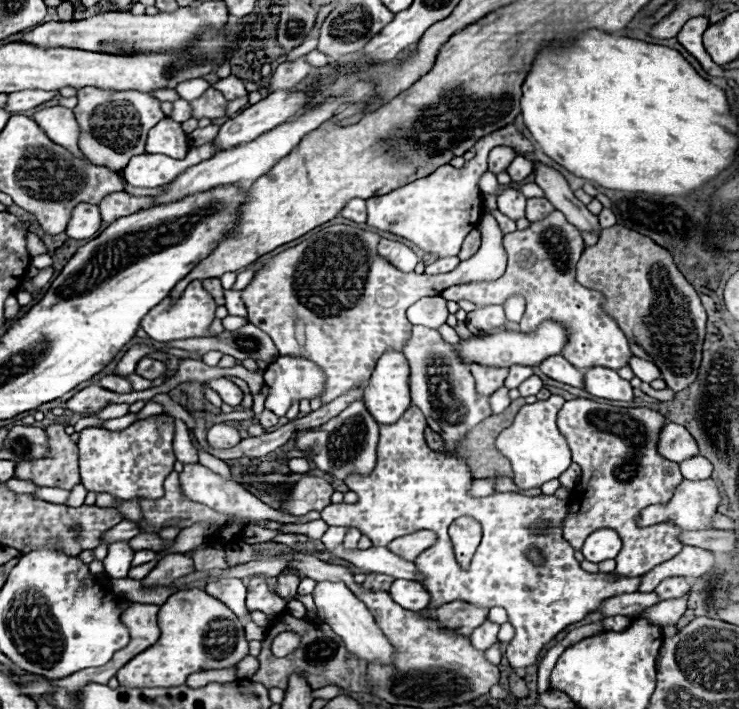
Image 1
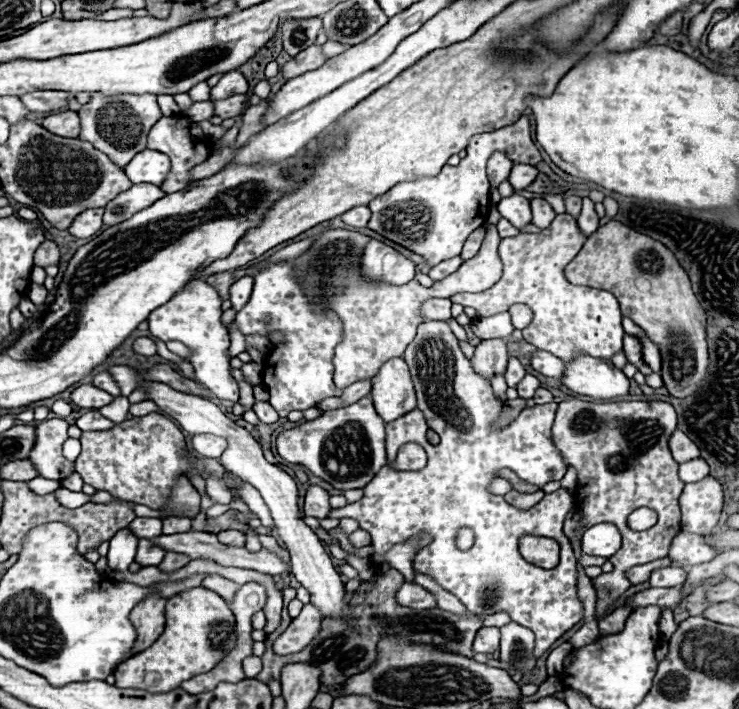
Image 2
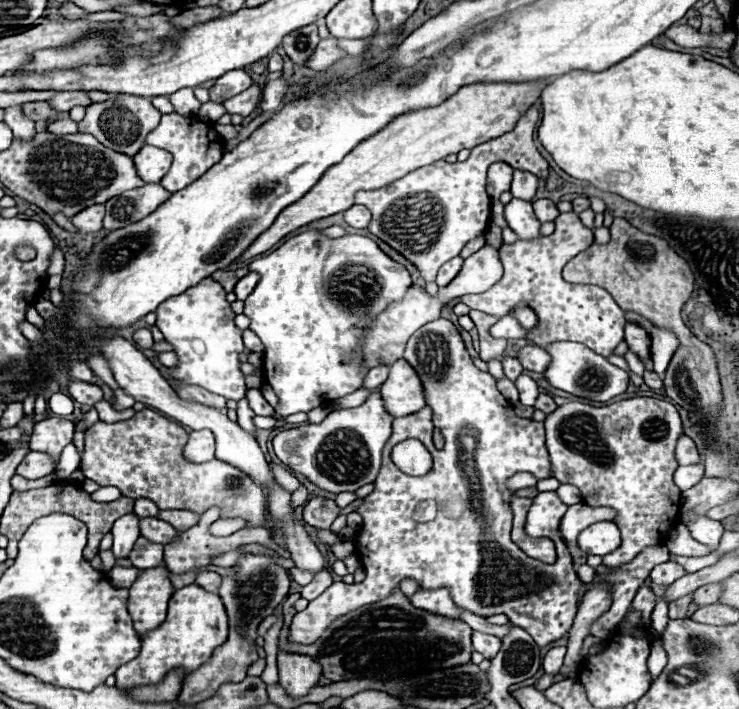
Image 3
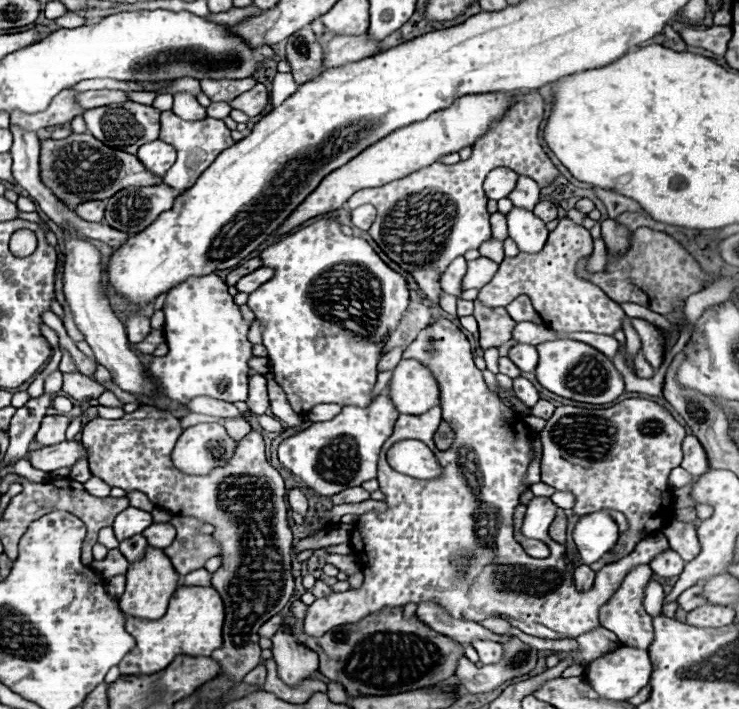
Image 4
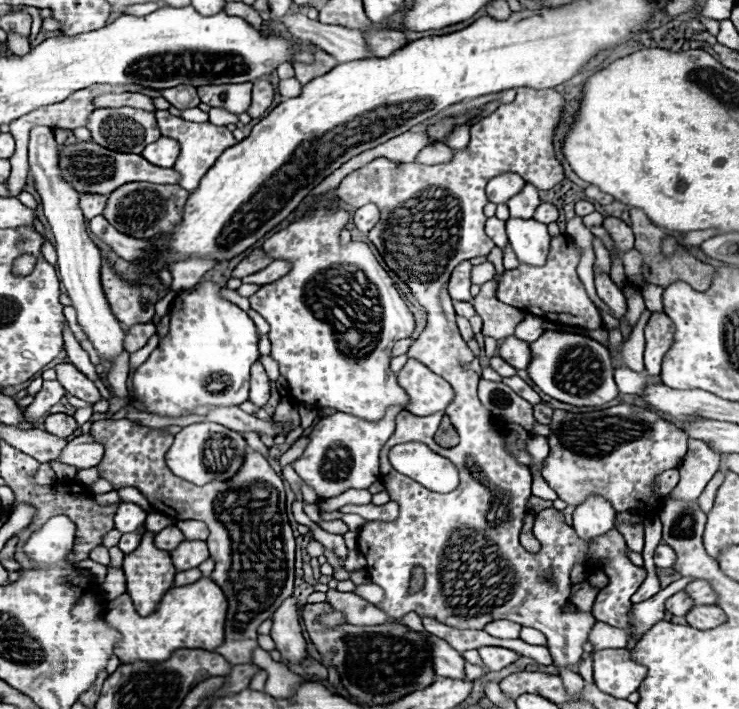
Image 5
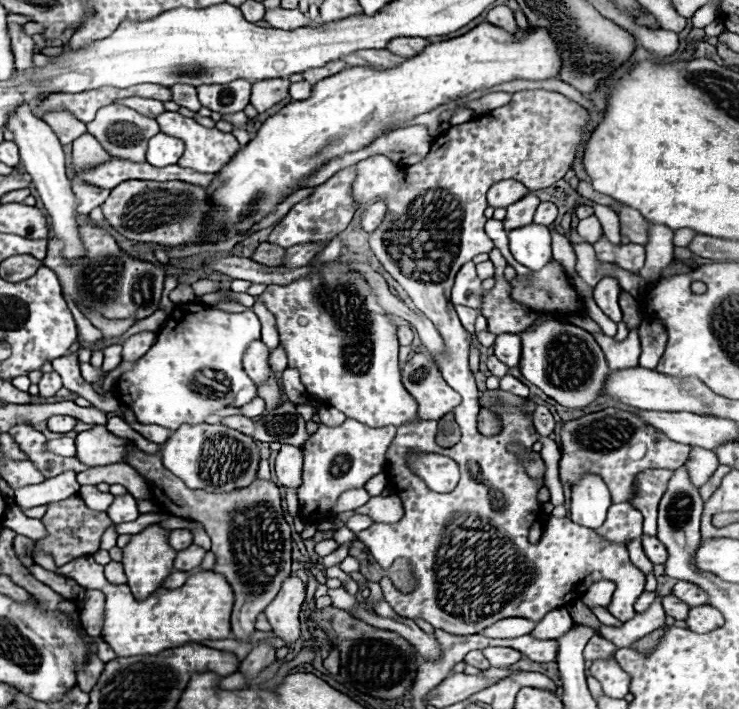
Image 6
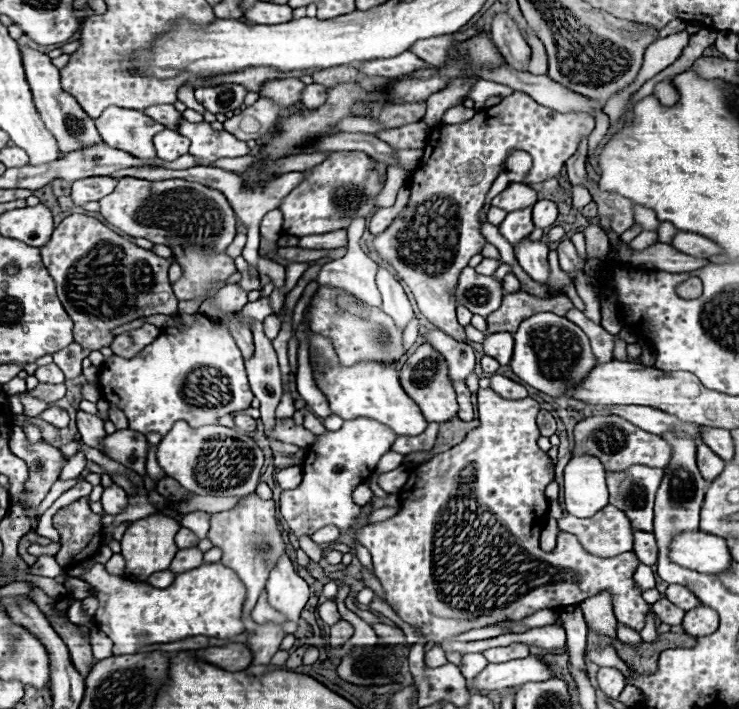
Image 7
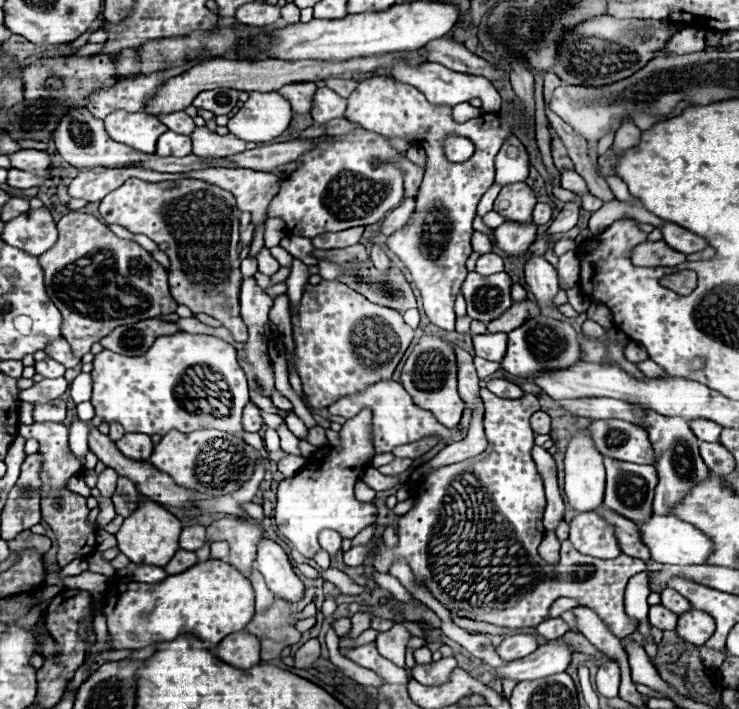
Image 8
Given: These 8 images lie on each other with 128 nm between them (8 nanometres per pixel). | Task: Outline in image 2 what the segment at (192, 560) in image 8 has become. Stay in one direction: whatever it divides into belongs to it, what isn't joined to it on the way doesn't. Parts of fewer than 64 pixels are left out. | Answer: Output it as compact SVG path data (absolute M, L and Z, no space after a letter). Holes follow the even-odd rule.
M208 478L206 492L208 492L212 504L230 504L234 500L232 492L230 490L224 490L224 486L220 484L220 480L216 480L216 478ZM259 535L259 539L263 547L270 549L280 557L286 557L285 555L287 551L278 545L274 537L268 535ZM166 552L166 556L164 556L164 562L158 566L162 572L176 572L176 570L180 570L182 566L186 566L190 562L190 558L188 556L184 556L184 554L176 554L176 552Z

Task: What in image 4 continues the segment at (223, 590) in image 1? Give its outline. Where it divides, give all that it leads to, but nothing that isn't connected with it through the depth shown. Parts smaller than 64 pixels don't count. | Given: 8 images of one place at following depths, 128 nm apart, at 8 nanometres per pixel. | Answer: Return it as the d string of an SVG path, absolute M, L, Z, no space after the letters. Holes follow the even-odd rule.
M194 570L192 574L184 576L184 586L210 586L210 572L206 570Z

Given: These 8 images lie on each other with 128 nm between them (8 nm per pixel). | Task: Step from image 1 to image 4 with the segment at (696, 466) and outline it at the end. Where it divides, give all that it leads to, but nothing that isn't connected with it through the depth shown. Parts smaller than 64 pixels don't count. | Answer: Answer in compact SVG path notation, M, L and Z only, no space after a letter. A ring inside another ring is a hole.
M674 468L672 472L670 472L670 476L668 476L668 484L670 484L670 488L674 486L674 488L680 488L680 486L686 486L690 482L690 474L686 472L686 470L682 470L682 468Z

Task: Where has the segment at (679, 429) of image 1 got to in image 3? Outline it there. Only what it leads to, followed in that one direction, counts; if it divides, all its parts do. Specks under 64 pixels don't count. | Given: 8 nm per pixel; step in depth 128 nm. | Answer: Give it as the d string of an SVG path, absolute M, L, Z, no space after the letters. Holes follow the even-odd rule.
M680 436L676 444L676 460L678 464L700 464L700 454L692 438Z

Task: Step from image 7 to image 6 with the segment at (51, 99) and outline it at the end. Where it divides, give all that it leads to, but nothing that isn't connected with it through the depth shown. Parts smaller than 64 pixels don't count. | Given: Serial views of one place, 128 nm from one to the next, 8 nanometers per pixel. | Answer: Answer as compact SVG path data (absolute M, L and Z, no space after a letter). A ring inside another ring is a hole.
M8 24L8 32L12 42L12 52L16 58L16 68L20 72L30 70L34 66L34 50L36 50L34 40L22 32L20 24ZM58 108L58 110L50 110L42 116L42 120L56 132L56 136L60 138L62 144L72 144L76 138L80 138L82 134L86 134L86 124L76 120L72 114L68 114L66 108Z

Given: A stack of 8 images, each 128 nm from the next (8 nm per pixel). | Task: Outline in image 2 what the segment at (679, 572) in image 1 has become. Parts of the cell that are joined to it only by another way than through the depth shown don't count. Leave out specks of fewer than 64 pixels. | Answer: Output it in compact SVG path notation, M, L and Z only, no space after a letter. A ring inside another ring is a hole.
M680 532L670 546L670 554L668 554L676 564L680 564L682 568L690 568L696 564L704 564L710 562L716 552L702 540L702 536L692 534L692 532Z

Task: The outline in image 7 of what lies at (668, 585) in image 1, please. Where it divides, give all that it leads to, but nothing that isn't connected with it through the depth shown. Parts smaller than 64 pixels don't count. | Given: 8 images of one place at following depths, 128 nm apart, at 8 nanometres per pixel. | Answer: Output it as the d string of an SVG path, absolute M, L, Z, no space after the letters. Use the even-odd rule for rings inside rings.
M634 530L634 548L632 552L638 556L640 562L644 562L646 566L656 564L658 560L658 546L654 540L652 532L642 532L642 530Z

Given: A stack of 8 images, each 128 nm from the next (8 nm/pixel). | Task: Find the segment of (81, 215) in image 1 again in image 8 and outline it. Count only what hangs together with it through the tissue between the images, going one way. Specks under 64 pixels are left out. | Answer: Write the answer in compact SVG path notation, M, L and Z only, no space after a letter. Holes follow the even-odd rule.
M132 168L132 170L104 170L104 172L100 172L100 174L96 174L96 172L80 172L74 180L72 180L72 184L68 186L68 194L72 196L72 198L84 198L84 200L88 200L88 202L98 202L100 198L104 198L106 194L110 194L112 190L116 190L118 186L122 186L128 178L138 178L147 182L160 182L164 180L176 180L181 178L180 173L158 173L151 170L142 170L139 168Z

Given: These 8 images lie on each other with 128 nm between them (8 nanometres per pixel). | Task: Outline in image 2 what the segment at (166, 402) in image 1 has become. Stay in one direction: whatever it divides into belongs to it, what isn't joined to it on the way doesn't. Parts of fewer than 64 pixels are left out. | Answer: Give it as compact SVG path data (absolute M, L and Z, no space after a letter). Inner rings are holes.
M144 400L144 402L140 402L140 404L132 404L132 406L130 406L130 412L132 412L134 416L146 416L146 414L150 414L150 412L160 412L160 410L154 406L154 402Z

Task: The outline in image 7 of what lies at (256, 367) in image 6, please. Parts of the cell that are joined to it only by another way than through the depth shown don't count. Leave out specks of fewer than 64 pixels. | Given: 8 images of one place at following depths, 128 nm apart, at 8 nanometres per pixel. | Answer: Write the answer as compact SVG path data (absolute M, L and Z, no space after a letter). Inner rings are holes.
M222 314L222 316L220 316L220 320L222 320L222 322L226 320L226 326L228 326L230 334L234 336L234 340L236 340L238 348L242 350L242 356L244 356L244 358L250 358L250 356L252 356L252 350L254 350L252 332L236 320L236 314Z

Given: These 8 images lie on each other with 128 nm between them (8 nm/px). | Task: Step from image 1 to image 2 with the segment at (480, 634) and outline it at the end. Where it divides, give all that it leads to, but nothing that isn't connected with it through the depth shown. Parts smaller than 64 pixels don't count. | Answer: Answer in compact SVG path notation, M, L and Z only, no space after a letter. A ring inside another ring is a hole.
M482 626L474 638L474 652L494 654L498 650L498 646L500 646L500 630Z

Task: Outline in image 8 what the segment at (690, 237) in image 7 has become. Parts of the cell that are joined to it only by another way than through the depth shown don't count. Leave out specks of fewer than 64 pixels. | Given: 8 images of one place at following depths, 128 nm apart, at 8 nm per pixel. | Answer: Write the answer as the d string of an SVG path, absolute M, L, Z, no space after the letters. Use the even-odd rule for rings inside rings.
M664 222L662 226L660 226L660 232L662 232L662 240L670 246L670 248L674 248L674 250L678 250L678 252L684 252L684 254L692 254L692 252L700 252L700 250L704 250L708 244L704 242L704 238L696 238L696 234L692 234L692 232L688 232L688 230L684 230L682 226L676 226L676 224L672 224L672 222Z

